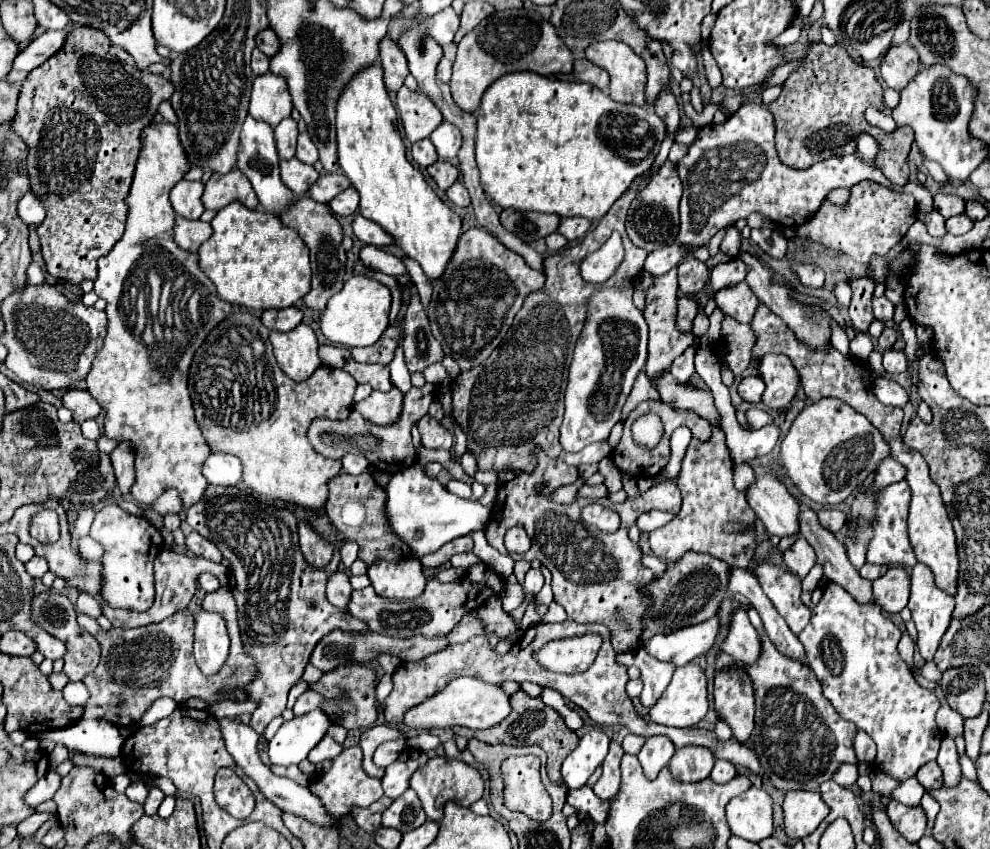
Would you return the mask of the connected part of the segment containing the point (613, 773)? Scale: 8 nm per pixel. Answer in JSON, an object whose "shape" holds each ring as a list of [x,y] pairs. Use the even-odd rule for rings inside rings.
{"shape":[[[611,741],[609,753],[607,753],[607,757],[603,761],[603,775],[599,777],[599,781],[593,787],[597,797],[611,799],[617,793],[619,783],[621,783],[621,775],[619,775],[619,761],[621,761],[621,757],[623,757],[621,745]]]}

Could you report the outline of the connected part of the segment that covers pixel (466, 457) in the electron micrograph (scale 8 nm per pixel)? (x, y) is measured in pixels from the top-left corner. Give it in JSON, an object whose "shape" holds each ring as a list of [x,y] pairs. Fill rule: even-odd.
{"shape":[[[467,449],[467,453],[463,453],[463,457],[459,459],[459,463],[461,463],[461,467],[463,467],[463,471],[467,473],[467,475],[475,475],[475,471],[477,471],[477,461],[475,461],[475,455]]]}

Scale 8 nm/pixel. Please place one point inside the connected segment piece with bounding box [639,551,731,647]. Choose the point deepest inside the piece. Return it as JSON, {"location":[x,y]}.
{"location":[691,590]}

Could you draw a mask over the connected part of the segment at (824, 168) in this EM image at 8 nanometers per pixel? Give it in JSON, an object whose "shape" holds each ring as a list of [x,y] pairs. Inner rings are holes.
{"shape":[[[743,103],[723,125],[705,125],[699,129],[695,143],[677,163],[683,183],[681,199],[681,231],[679,243],[703,247],[725,225],[747,219],[751,213],[765,215],[781,229],[795,229],[815,215],[825,195],[839,187],[853,187],[863,179],[881,183],[897,193],[909,193],[919,203],[919,219],[933,209],[933,195],[919,183],[903,187],[893,185],[877,167],[881,145],[869,133],[857,137],[857,147],[849,155],[829,157],[809,169],[793,169],[779,161],[775,149],[775,125],[771,111],[761,103]]]}

